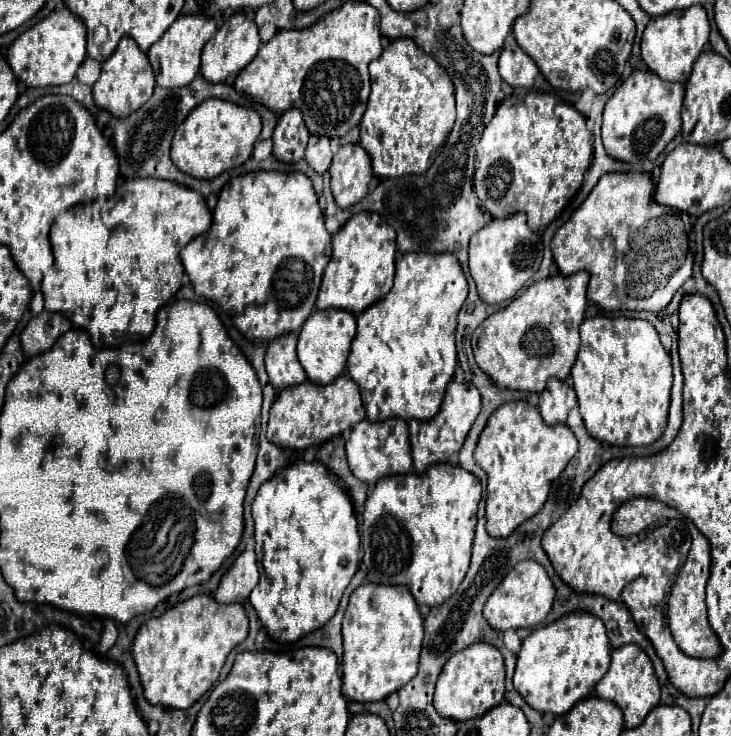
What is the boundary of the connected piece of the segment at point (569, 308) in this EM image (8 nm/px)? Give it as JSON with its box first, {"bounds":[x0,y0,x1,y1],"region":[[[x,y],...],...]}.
{"bounds":[473,272,589,392],"region":[[[589,272],[573,276],[551,276],[531,284],[507,308],[483,322],[483,332],[473,346],[475,360],[483,372],[501,388],[541,392],[551,376],[565,380],[577,360],[579,324],[587,308]]]}

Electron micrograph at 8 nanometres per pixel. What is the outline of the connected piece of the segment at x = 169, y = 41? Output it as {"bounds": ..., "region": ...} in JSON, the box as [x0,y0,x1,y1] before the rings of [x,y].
{"bounds":[147,14,217,88],"region":[[[191,14],[179,16],[175,20],[175,24],[169,26],[167,32],[147,52],[149,62],[155,70],[157,84],[163,88],[181,88],[181,86],[189,84],[193,80],[193,76],[197,76],[197,72],[199,72],[201,50],[203,50],[205,42],[215,34],[215,30],[217,30],[217,24],[211,18],[191,16]]]}

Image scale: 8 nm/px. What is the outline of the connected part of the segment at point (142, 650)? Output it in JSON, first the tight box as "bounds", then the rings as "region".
{"bounds":[133,594,249,710],"region":[[[207,594],[193,596],[185,602],[179,602],[173,608],[169,608],[165,614],[147,620],[145,624],[141,624],[141,628],[137,630],[137,636],[133,640],[133,660],[135,660],[139,676],[141,676],[145,698],[151,704],[161,702],[167,708],[185,710],[185,708],[193,706],[211,688],[211,684],[219,678],[219,672],[225,664],[227,654],[239,642],[245,640],[247,632],[249,632],[249,618],[245,616],[243,604],[235,604],[235,602],[227,604],[227,606],[217,604]]]}

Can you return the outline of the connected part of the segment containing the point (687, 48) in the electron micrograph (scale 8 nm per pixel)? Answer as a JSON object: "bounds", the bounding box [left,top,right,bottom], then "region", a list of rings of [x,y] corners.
{"bounds":[641,4,709,82],"region":[[[695,4],[681,12],[669,12],[665,16],[651,18],[641,40],[641,58],[659,78],[669,82],[687,82],[693,70],[695,60],[705,50],[703,46],[709,40],[709,20],[705,8]]]}

